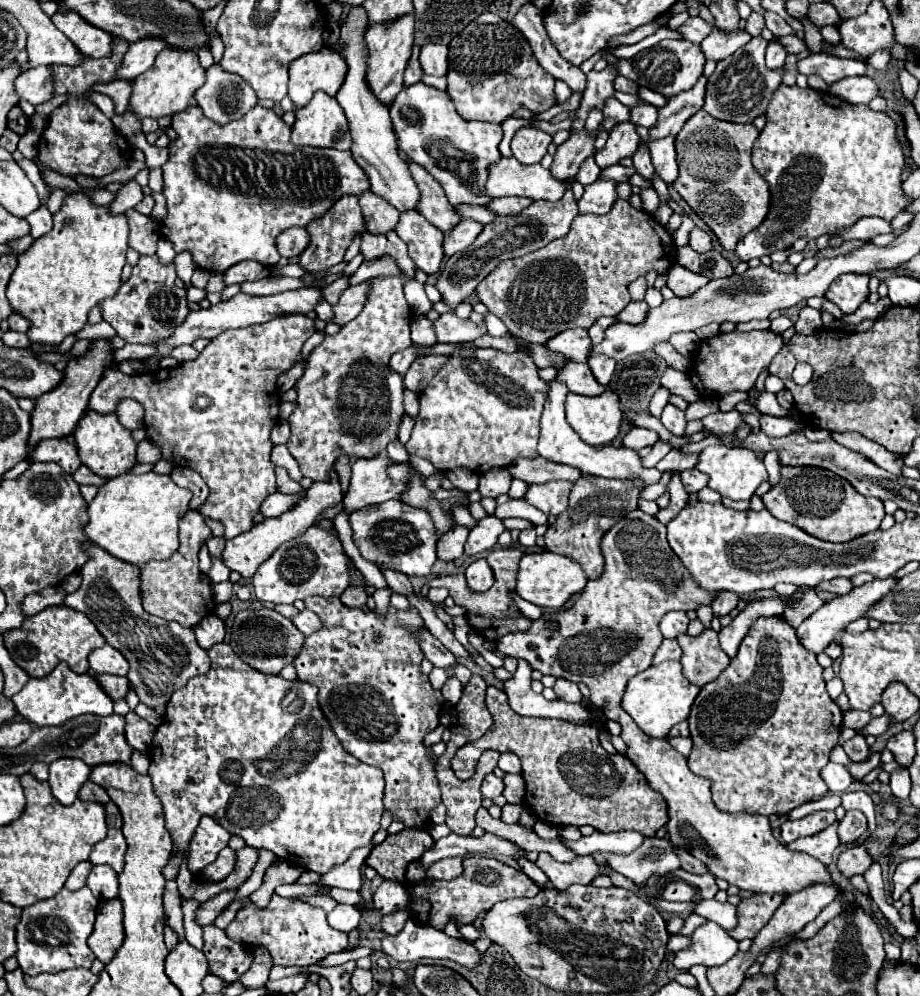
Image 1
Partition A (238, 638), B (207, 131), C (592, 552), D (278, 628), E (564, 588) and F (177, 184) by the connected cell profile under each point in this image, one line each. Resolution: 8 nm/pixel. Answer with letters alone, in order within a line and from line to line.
A D
B F
C
E

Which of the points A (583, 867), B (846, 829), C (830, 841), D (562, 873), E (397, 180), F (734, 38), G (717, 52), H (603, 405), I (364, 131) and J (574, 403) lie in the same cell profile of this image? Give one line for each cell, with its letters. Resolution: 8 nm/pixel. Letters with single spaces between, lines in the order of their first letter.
A D
B
C
E I
F G
H J

